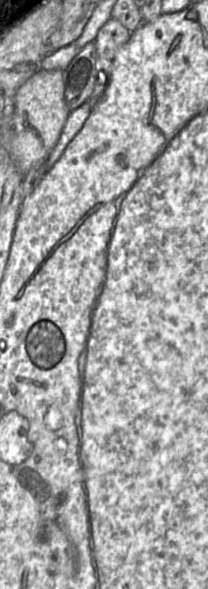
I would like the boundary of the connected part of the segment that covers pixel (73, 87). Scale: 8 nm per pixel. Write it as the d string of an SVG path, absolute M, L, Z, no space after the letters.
M88 42L63 70L64 99L70 111L85 103L94 88L96 47Z

